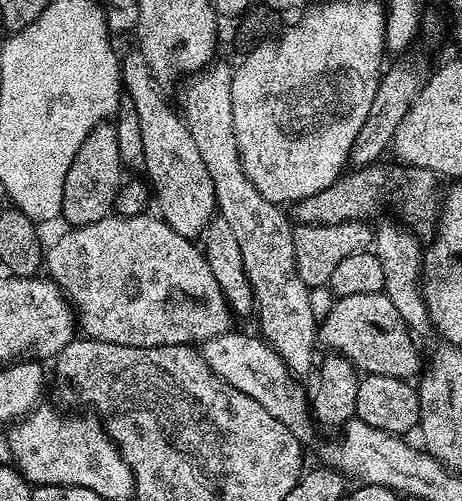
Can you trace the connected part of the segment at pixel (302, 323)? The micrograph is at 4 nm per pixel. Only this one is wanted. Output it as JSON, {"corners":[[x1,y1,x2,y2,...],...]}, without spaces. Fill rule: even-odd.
{"corners":[[219,62,208,64,182,82,179,91,181,113,209,170,220,218,233,229,241,248,246,275,254,289,260,334,282,357,292,374,302,377,310,369,312,372,314,366,312,355,317,349,319,325,312,311,310,288,297,273,293,253,294,226,290,216,287,217,278,204,261,196,245,173,233,125,233,69,231,65]]}

